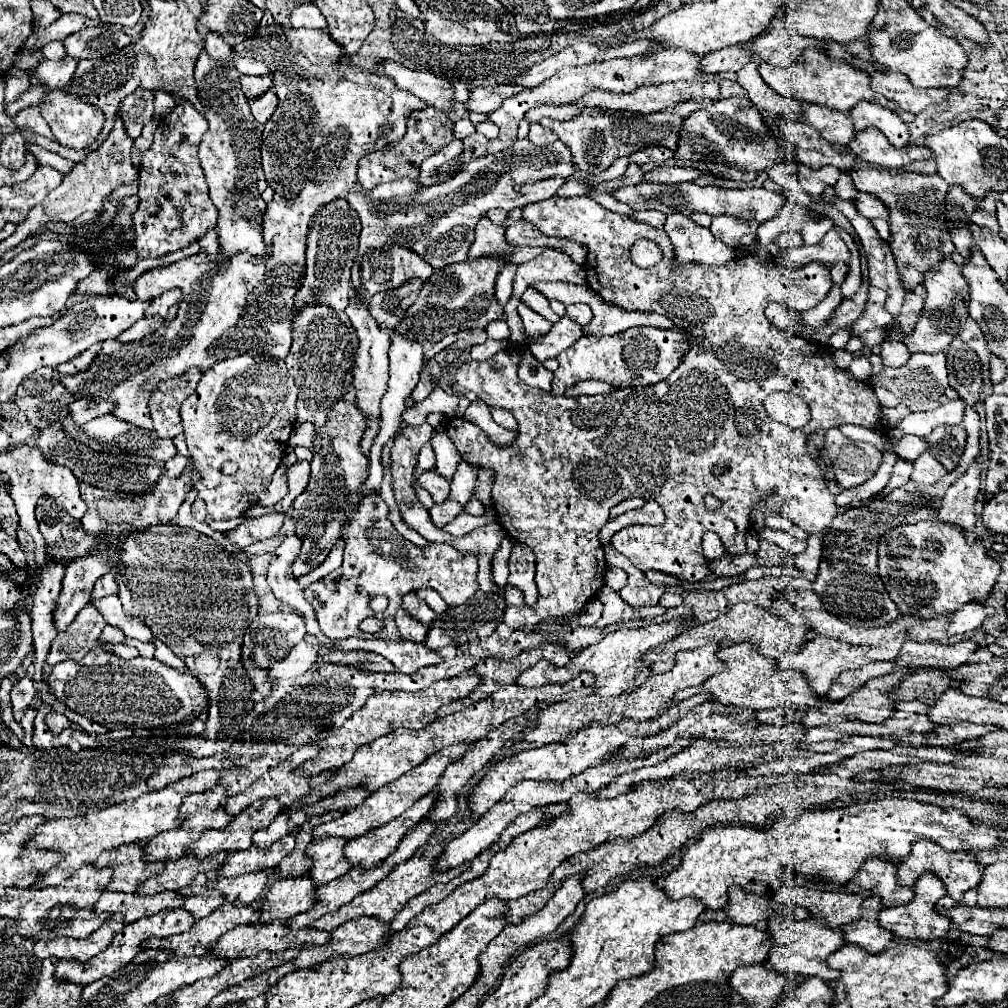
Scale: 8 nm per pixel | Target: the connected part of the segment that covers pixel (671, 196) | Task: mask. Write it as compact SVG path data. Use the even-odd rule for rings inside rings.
M641 182L641 184L635 184L635 186L625 186L617 192L613 192L613 196L601 194L601 192L591 194L593 200L597 200L605 208L611 208L611 212L617 212L617 214L631 214L633 210L659 210L667 216L673 214L673 212L681 212L681 214L705 212L709 216L723 216L725 214L725 216L735 216L735 218L743 218L743 220L755 220L755 222L761 224L765 220L775 218L779 214L779 210L783 208L783 194L769 192L765 188L749 188L749 190L727 190L727 188L717 188L717 186L703 186L701 188L695 182L669 184L669 186L667 184Z

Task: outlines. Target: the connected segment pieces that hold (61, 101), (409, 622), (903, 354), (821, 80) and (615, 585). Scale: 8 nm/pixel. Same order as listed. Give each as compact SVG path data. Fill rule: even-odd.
M63 88L49 90L47 96L43 98L43 102L39 104L39 108L41 108L41 116L51 126L51 130L55 134L55 140L59 144L75 148L75 150L89 148L97 140L97 136L99 136L99 132L103 128L103 122L105 122L105 116L97 106L93 106L93 104L81 100L81 98L75 98L73 94L65 92Z
M399 610L399 614L395 616L395 622L401 630L401 638L403 640L411 640L411 642L425 642L427 632L429 632L429 624L417 622L415 618L411 618L405 610Z
M883 342L881 344L881 358L883 358L883 364L889 368L905 366L909 356L911 356L911 352L907 350L907 346L903 342Z
M817 48L805 50L799 56L799 60L789 66L773 66L769 62L763 62L759 66L759 74L767 86L771 86L777 94L781 94L785 98L793 98L793 100L801 100L801 102L809 102L809 104L825 104L827 108L839 110L839 112L851 110L861 100L875 102L877 98L881 98L881 100L877 100L877 104L883 104L883 106L889 106L891 110L895 110L895 102L885 100L879 94L873 94L869 80L865 78L865 74L861 74L861 70L853 70L851 66L837 66L837 62L829 62L829 58L825 58L825 54L821 54L821 50L817 50Z
M607 568L604 581L611 590L619 592L625 586L625 582L627 582L627 574L621 568Z

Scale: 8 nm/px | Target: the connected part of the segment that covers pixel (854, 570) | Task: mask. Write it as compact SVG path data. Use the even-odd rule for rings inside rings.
M899 488L885 498L875 500L873 504L837 514L823 536L823 556L819 562L817 578L813 582L813 592L821 598L823 608L857 628L887 626L895 622L899 618L899 610L893 606L889 594L885 594L885 586L881 586L881 578L877 574L879 538L897 524L933 520L933 510L937 508L921 506L921 498L917 494Z

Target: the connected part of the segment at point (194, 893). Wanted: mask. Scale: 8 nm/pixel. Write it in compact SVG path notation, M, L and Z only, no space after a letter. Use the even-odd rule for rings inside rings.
M201 872L201 874L197 874L197 878L193 880L191 886L187 886L185 890L179 892L181 896L185 896L183 908L197 920L209 916L213 910L217 910L223 904L221 894L217 894L217 890L209 890L205 884L207 884L207 878Z

